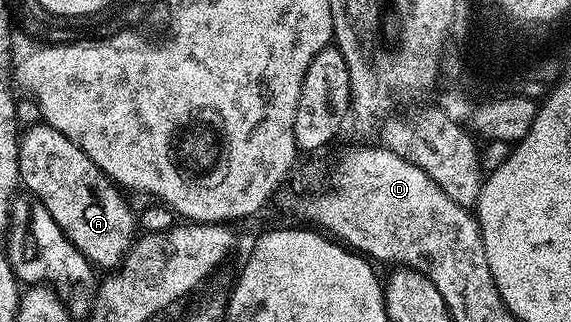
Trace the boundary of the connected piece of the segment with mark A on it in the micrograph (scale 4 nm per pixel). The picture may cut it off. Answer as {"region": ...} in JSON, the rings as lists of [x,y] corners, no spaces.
{"region":[[[38,124],[30,127],[19,139],[19,180],[20,183],[47,209],[47,214],[54,225],[65,232],[65,236],[79,249],[91,265],[96,268],[102,266],[118,267],[132,253],[133,243],[136,241],[137,214],[131,211],[126,202],[124,191],[108,178],[69,136],[57,132],[52,126]]]}

